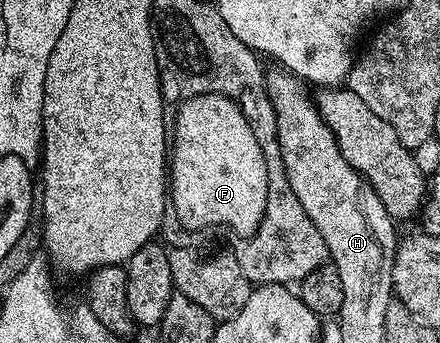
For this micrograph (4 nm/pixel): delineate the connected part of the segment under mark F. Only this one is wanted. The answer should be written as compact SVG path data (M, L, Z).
M205 93L181 102L177 106L178 118L172 121L172 152L168 157L168 201L172 206L172 213L178 216L178 221L186 229L210 229L213 225L223 225L231 229L239 239L245 239L258 230L258 225L266 213L266 200L268 199L268 171L266 170L266 156L260 151L260 143L256 143L256 135L252 135L252 127L242 113L236 101L229 97L222 97L219 93Z

